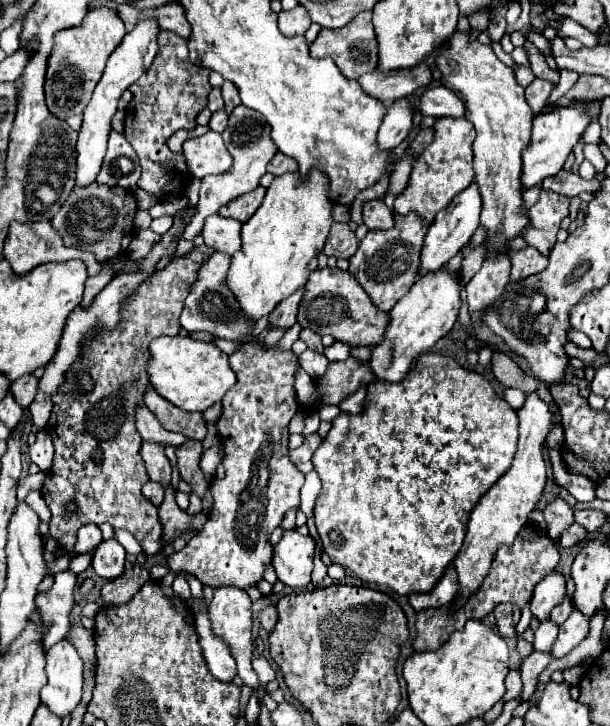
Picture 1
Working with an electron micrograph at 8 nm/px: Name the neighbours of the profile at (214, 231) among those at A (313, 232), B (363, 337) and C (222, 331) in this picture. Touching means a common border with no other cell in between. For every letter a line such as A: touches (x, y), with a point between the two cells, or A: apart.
A: touches (241, 241)
B: apart
C: touches (223, 251)

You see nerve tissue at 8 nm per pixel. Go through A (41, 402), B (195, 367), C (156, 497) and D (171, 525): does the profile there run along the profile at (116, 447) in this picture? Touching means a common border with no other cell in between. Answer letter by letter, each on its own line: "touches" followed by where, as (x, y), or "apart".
A: touches (50, 412)
B: touches (148, 353)
C: touches (145, 497)
D: touches (162, 526)

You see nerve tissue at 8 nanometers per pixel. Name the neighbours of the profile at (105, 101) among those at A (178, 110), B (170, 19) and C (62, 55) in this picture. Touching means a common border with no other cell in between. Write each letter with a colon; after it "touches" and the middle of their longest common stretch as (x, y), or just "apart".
A: touches (152, 60)
B: touches (152, 19)
C: touches (102, 74)

